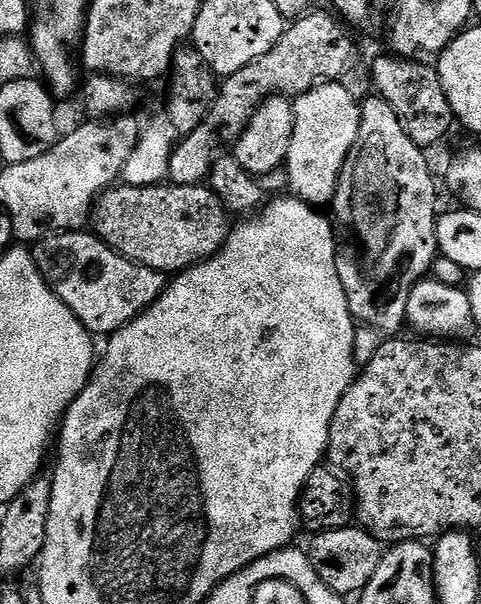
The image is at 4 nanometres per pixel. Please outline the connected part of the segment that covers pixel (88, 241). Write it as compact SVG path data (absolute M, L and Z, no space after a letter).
M91 231L55 233L33 245L45 283L91 334L110 335L141 316L167 290L168 274L125 259Z

